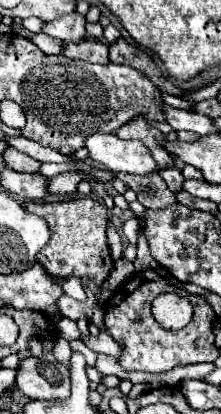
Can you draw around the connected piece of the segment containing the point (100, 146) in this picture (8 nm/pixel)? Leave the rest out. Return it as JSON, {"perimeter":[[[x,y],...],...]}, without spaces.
{"perimeter":[[[94,133],[86,139],[86,149],[94,163],[110,171],[152,175],[160,169],[142,141],[122,141],[116,135]]]}

